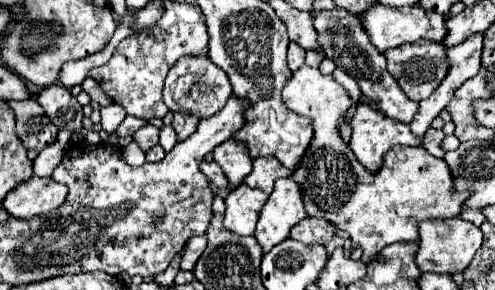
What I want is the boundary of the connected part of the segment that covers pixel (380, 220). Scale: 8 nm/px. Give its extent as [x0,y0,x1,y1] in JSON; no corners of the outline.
[282,65,466,261]

